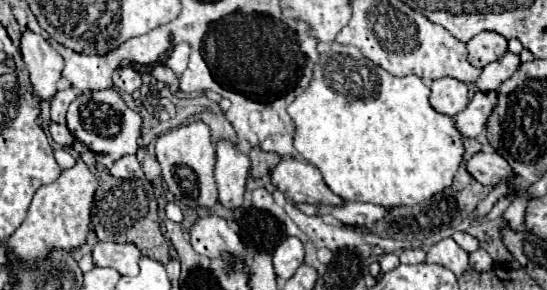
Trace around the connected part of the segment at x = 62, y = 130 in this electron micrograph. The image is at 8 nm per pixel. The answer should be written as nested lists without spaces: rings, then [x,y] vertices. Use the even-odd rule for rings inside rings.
[[[48,123],[48,131],[50,131],[50,135],[52,135],[52,139],[56,141],[56,143],[60,143],[62,147],[70,147],[72,145],[72,141],[74,141],[74,137],[72,137],[72,133],[68,131],[68,127],[66,125],[58,125],[58,123]]]

